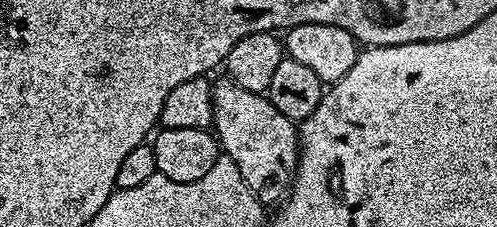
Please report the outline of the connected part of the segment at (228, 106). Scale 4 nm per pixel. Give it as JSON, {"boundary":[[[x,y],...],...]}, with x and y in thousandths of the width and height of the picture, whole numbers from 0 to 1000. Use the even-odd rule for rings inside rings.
{"boundary":[[[447,335],[425,366],[427,392],[427,546],[435,621],[445,665],[479,722],[479,758],[509,828],[521,819],[571,819],[586,806],[596,718],[604,687],[600,639],[600,555],[586,537],[537,423],[497,401],[467,361],[459,335]]]}

